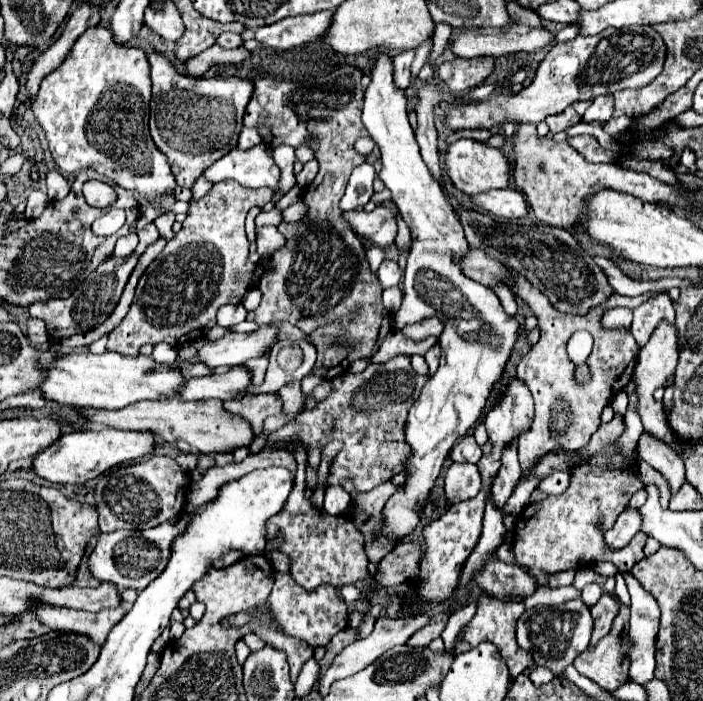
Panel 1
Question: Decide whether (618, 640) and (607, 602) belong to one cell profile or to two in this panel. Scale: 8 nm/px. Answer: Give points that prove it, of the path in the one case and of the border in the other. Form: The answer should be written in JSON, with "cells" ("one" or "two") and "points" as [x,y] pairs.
{"cells":"two","points":[[590,646],[594,646],[594,644],[599,642],[599,639],[609,634],[613,621],[619,614],[621,605],[611,593]]}

